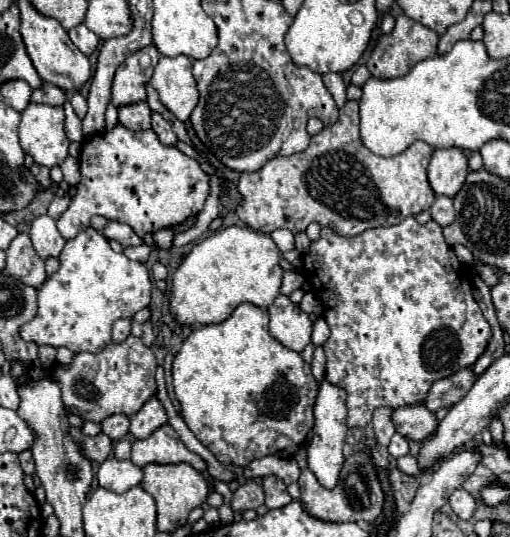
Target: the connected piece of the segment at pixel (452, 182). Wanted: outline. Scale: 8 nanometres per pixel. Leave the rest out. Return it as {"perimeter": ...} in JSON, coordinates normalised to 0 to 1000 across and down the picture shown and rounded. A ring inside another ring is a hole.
{"perimeter":[[[900,276],[853,279],[841,302],[841,343],[857,365],[888,369],[916,328],[916,294]]]}

